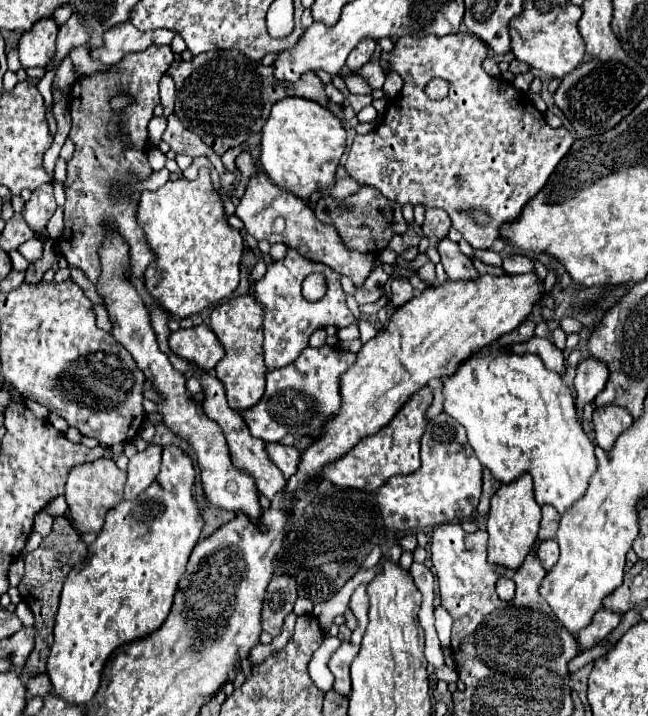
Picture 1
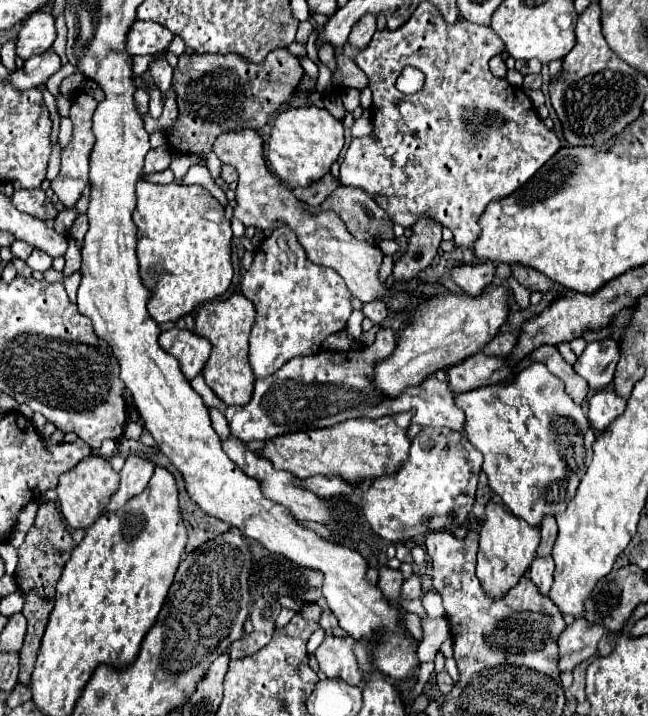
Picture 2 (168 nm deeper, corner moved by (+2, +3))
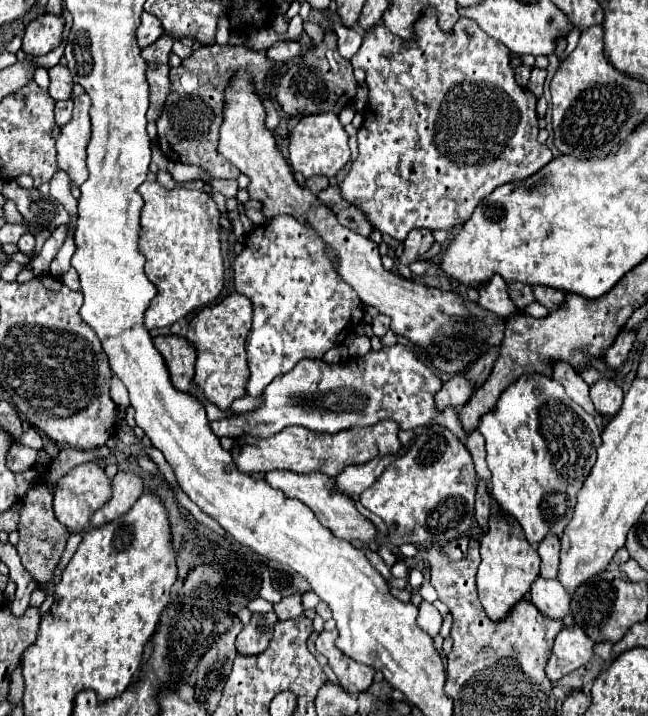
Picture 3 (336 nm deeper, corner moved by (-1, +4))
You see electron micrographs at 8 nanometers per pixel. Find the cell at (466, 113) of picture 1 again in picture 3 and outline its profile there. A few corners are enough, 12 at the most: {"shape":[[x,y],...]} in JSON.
{"shape":[[383,23],[339,185],[403,241],[553,159],[509,49]]}

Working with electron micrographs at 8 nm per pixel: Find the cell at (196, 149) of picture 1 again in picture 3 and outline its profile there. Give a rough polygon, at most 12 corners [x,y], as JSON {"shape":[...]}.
{"shape":[[169,65],[147,69],[147,121],[157,121],[171,91]]}

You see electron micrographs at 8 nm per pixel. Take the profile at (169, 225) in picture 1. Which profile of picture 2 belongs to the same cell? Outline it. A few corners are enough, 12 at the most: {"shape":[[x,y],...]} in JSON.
{"shape":[[136,186],[150,316],[232,282],[230,220],[202,186]]}

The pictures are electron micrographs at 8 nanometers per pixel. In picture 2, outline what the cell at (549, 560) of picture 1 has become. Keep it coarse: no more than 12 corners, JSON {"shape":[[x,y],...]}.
{"shape":[[538,556],[530,578],[542,596],[552,588],[554,560]]}

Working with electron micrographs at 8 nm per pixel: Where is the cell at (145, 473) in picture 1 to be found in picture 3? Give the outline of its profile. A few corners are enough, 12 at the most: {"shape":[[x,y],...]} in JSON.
{"shape":[[135,471],[113,477],[113,497],[93,513],[91,527],[105,525],[143,493]]}

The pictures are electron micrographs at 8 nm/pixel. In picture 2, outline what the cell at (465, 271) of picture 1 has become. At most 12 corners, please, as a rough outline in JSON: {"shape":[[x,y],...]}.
{"shape":[[456,266],[452,280],[466,294],[482,294],[494,280],[494,266]]}

